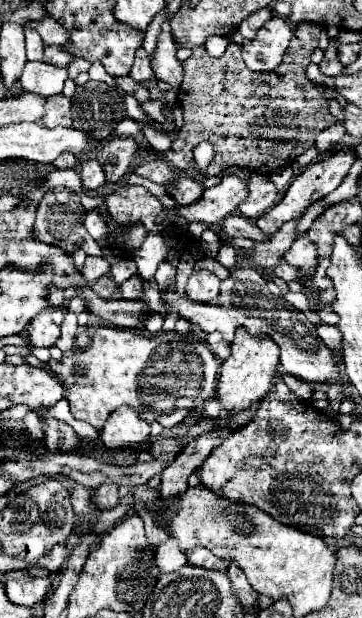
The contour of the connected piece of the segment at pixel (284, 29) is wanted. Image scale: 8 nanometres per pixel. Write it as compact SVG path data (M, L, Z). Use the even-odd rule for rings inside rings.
M272 17L268 23L260 27L254 41L247 43L238 31L234 31L229 39L230 42L242 45L248 69L274 71L282 63L282 57L292 39L292 29L288 21L284 21L282 17Z

